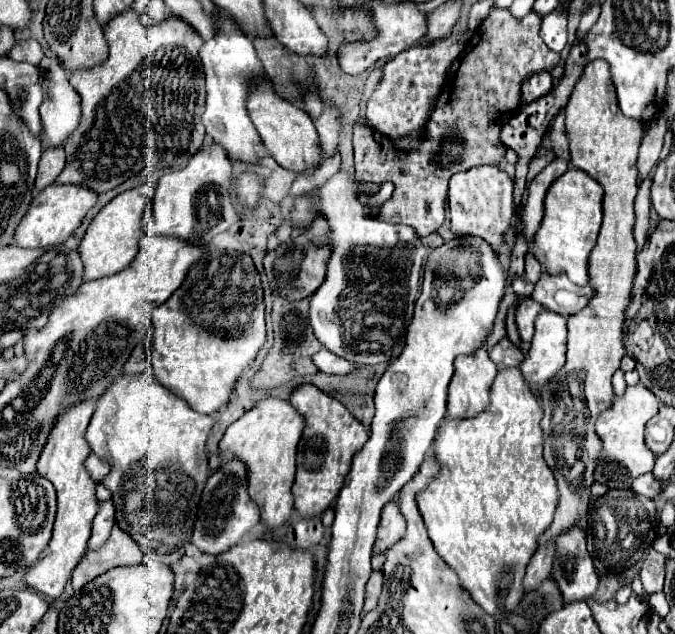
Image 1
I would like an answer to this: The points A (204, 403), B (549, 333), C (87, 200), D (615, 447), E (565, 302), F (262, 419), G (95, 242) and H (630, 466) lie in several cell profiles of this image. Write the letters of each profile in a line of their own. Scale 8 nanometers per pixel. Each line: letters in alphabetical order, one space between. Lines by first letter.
A
B
C
D H
E
F
G

